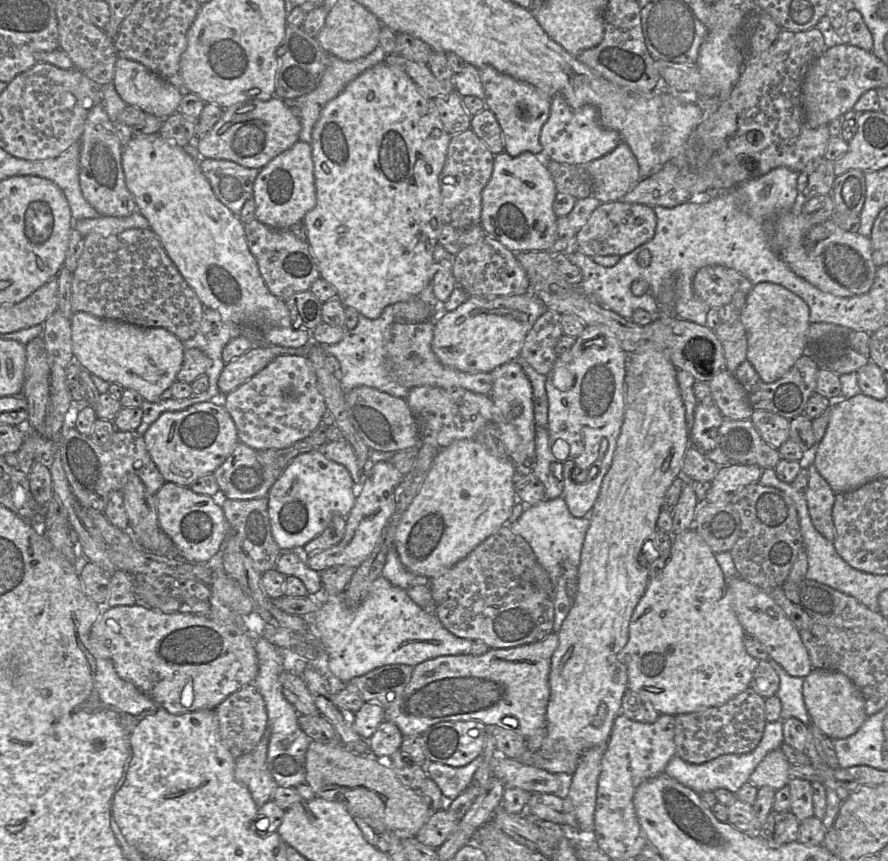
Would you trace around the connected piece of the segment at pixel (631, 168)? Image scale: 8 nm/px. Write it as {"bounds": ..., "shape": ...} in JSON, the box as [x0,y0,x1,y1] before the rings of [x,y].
{"bounds":[585,142,641,204],"shape":[[[624,142],[585,166],[592,182],[592,196],[601,204],[620,200],[641,180],[637,159]]]}

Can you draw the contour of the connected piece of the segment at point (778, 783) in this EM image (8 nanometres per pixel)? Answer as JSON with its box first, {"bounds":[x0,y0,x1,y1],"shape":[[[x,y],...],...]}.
{"bounds":[749,749,791,791],"shape":[[[775,749],[770,751],[758,764],[749,782],[758,789],[769,786],[777,791],[789,783],[790,766],[791,764],[781,749]]]}

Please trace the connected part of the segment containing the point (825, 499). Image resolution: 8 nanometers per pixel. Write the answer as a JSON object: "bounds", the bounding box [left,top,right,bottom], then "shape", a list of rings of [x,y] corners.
{"bounds":[798,451,836,542],"shape":[[[814,451],[798,462],[801,468],[809,471],[809,482],[805,497],[811,521],[815,529],[824,538],[833,542],[835,539],[835,525],[832,518],[832,508],[836,494],[817,471],[814,465]]]}

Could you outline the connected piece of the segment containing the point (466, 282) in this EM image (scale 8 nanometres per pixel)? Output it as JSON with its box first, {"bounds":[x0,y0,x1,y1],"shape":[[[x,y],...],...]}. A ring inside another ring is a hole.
{"bounds":[452,234,530,296],"shape":[[[488,234],[476,243],[462,247],[455,255],[452,272],[457,284],[469,296],[511,296],[530,292],[529,277],[517,261],[516,253]]]}

